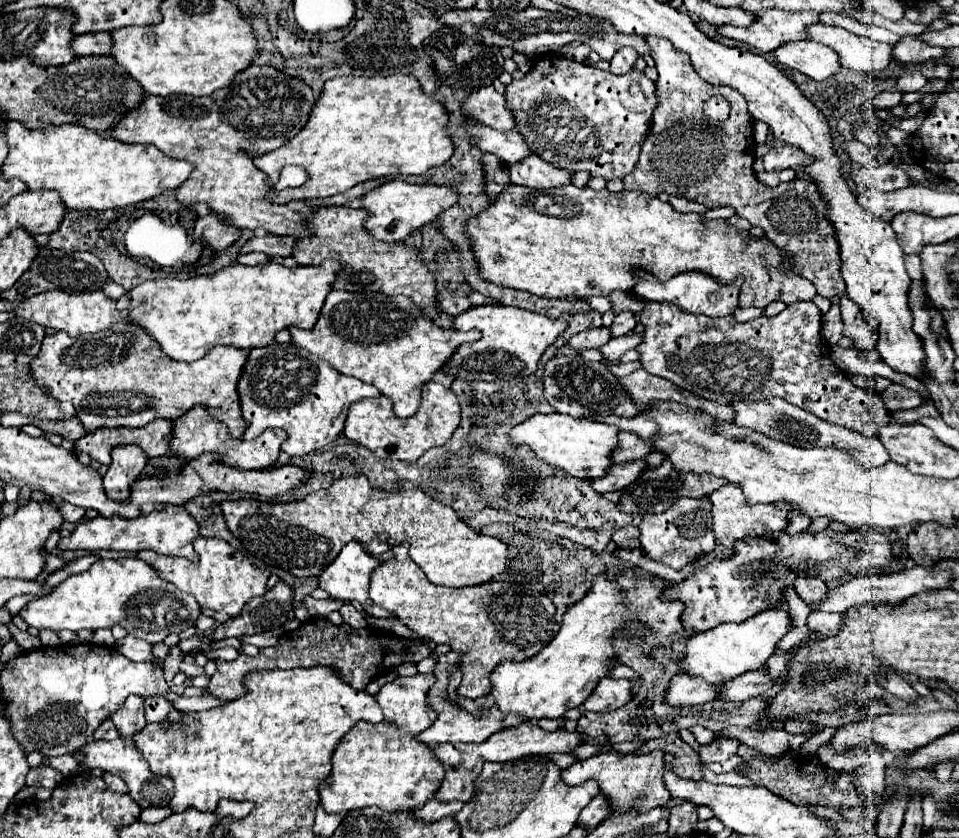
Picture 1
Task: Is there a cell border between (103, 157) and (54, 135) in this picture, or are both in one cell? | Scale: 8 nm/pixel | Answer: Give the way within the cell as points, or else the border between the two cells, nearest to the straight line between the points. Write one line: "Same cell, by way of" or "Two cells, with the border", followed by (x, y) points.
Same cell, by way of (89, 162)

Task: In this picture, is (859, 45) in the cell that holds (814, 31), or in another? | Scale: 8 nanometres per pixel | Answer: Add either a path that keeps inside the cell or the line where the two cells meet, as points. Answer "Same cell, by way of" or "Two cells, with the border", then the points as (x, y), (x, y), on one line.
Same cell, by way of (837, 36)

